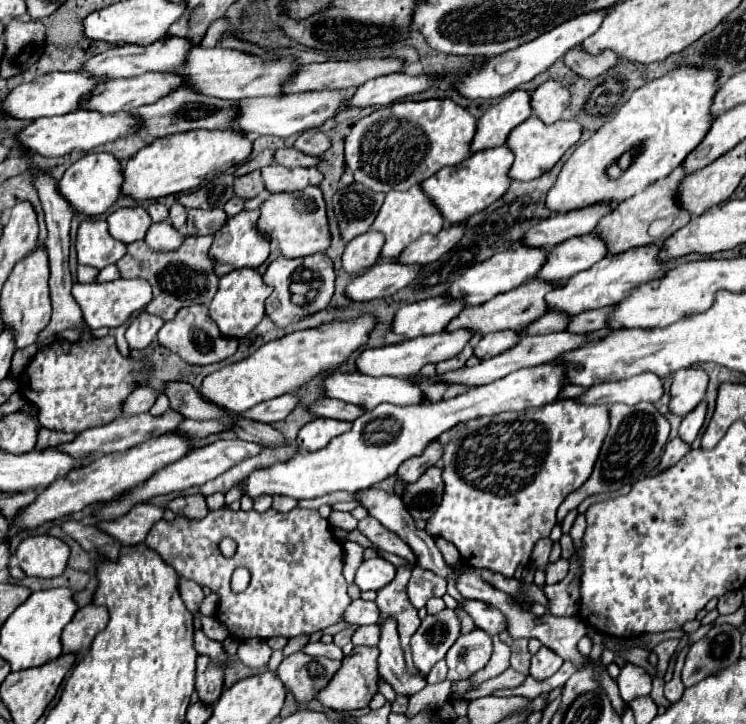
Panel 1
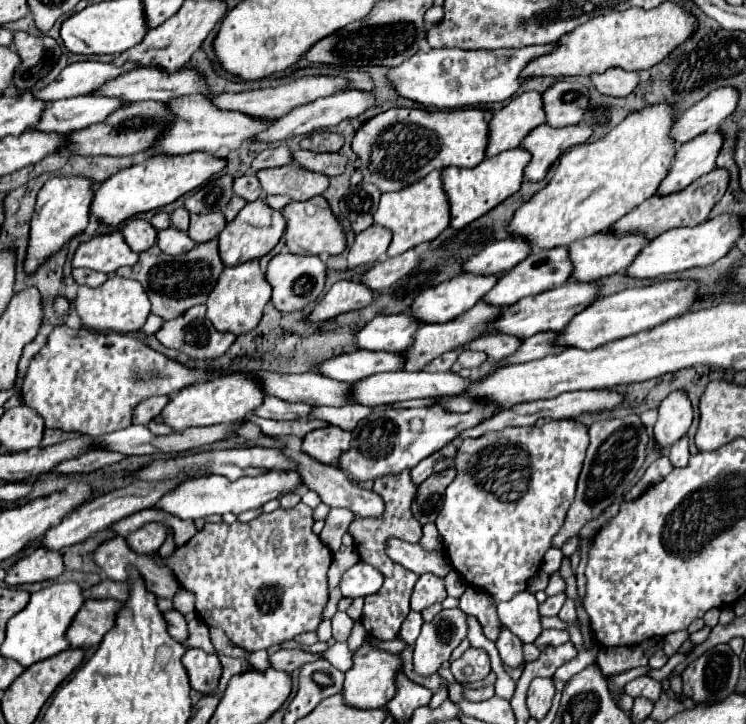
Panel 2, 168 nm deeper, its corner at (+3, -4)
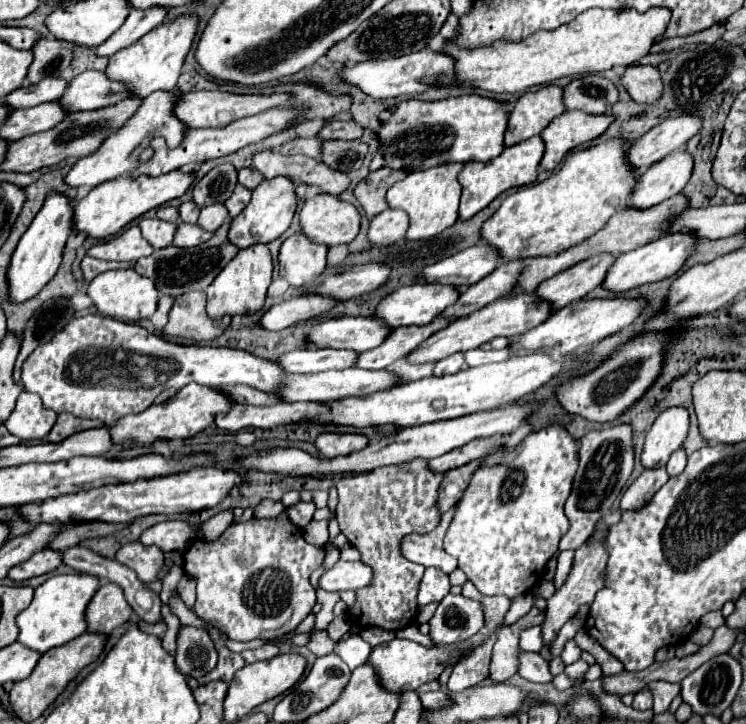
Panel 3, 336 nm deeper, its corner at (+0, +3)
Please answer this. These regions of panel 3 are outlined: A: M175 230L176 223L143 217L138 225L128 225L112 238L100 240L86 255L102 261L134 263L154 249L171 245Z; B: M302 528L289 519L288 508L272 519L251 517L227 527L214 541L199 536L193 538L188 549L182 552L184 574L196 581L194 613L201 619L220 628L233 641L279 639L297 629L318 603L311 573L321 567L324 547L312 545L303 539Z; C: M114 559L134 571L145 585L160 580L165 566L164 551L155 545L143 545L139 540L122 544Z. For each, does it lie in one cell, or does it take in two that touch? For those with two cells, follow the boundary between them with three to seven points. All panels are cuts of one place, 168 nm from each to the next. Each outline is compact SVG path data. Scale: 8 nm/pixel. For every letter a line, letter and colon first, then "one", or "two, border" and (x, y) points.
A: two, border (138, 225), (140, 234), (154, 248)
B: one
C: one

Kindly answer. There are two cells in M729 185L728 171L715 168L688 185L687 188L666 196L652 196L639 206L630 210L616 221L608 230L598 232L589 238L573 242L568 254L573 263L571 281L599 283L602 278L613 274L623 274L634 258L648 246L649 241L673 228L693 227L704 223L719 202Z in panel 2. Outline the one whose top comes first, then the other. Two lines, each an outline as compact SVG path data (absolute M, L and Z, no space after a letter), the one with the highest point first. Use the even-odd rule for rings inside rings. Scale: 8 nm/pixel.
M715 168L710 172L701 176L688 185L687 188L674 192L674 194L666 196L652 196L645 202L641 202L639 206L630 210L629 214L625 214L616 221L612 226L608 227L609 232L615 237L624 237L627 234L641 235L647 240L652 241L658 235L664 234L673 228L693 227L704 223L708 219L708 215L713 210L716 203L719 202L729 185L728 171Z
M609 230L598 232L598 234L594 234L589 238L573 242L567 248L570 262L573 263L573 273L571 273L570 279L571 281L583 282L585 284L598 284L606 276L623 274L638 253L648 244L649 240L644 238L644 236L627 234L624 237L615 237Z

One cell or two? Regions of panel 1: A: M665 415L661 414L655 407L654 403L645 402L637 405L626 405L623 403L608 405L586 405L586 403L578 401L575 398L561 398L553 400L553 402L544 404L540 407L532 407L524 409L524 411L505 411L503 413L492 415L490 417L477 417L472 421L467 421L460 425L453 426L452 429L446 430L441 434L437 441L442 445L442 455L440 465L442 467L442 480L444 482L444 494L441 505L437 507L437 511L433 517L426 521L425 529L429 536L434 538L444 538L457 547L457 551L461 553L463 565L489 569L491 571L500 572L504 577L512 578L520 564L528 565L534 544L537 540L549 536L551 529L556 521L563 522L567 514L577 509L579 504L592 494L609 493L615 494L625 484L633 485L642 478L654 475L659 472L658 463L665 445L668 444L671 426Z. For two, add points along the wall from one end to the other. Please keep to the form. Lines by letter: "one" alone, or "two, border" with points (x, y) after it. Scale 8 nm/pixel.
A: two, border (610, 407), (608, 431), (601, 442), (592, 471), (558, 506), (555, 516), (557, 520)

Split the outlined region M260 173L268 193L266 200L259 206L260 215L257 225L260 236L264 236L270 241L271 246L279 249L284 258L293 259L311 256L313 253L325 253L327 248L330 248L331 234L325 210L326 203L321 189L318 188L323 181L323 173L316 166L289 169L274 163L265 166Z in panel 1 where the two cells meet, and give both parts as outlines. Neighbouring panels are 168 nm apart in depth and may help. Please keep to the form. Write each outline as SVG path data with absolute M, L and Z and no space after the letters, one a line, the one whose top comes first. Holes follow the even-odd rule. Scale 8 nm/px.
M274 163L265 166L260 173L267 193L304 190L309 185L318 186L324 177L316 166L289 169Z
M315 185L294 192L268 193L266 200L259 206L257 222L260 236L270 241L271 246L279 249L284 258L300 258L313 253L325 253L330 248L331 234L321 189Z

